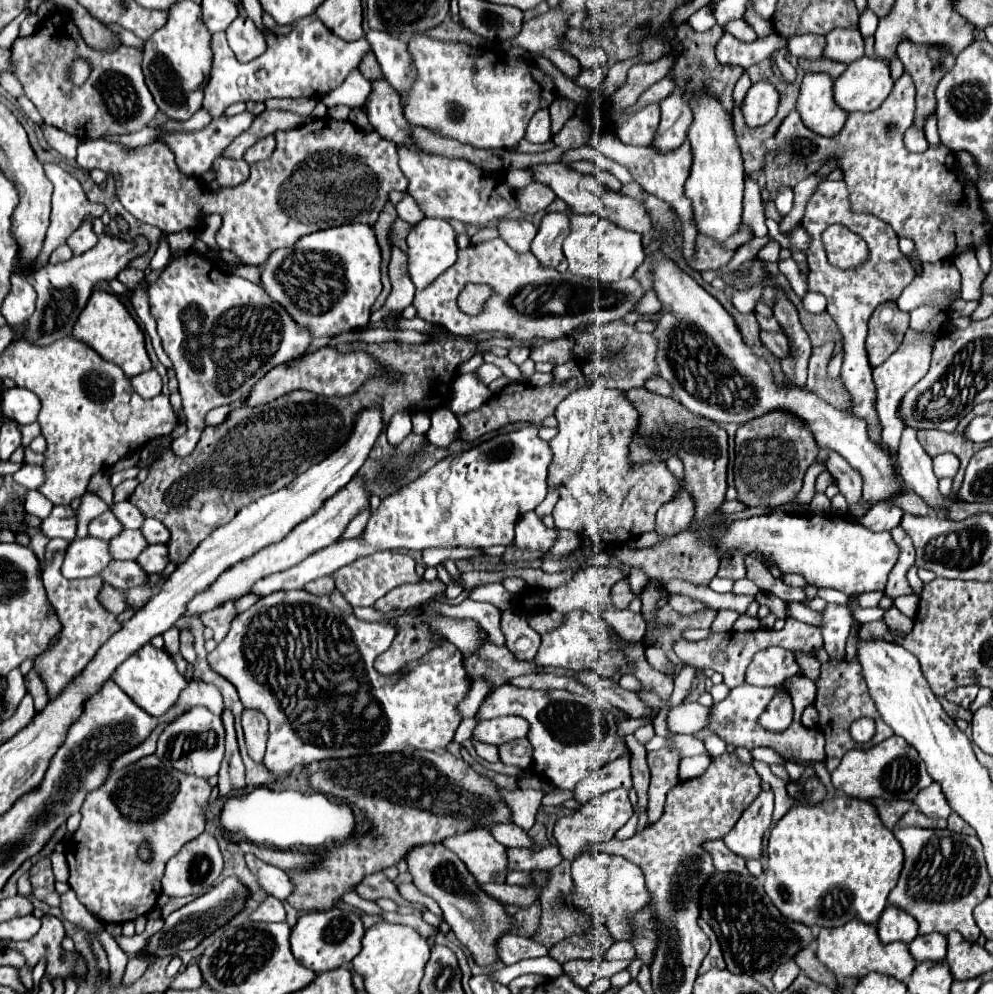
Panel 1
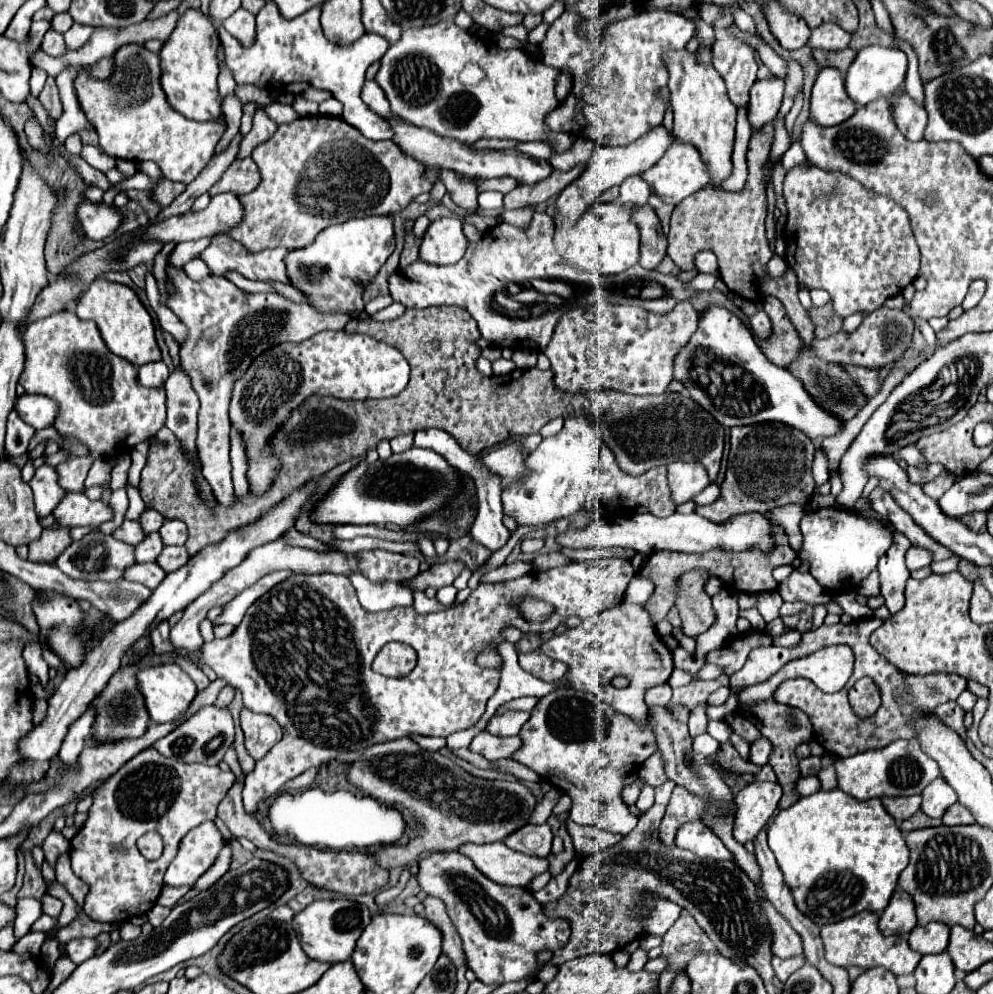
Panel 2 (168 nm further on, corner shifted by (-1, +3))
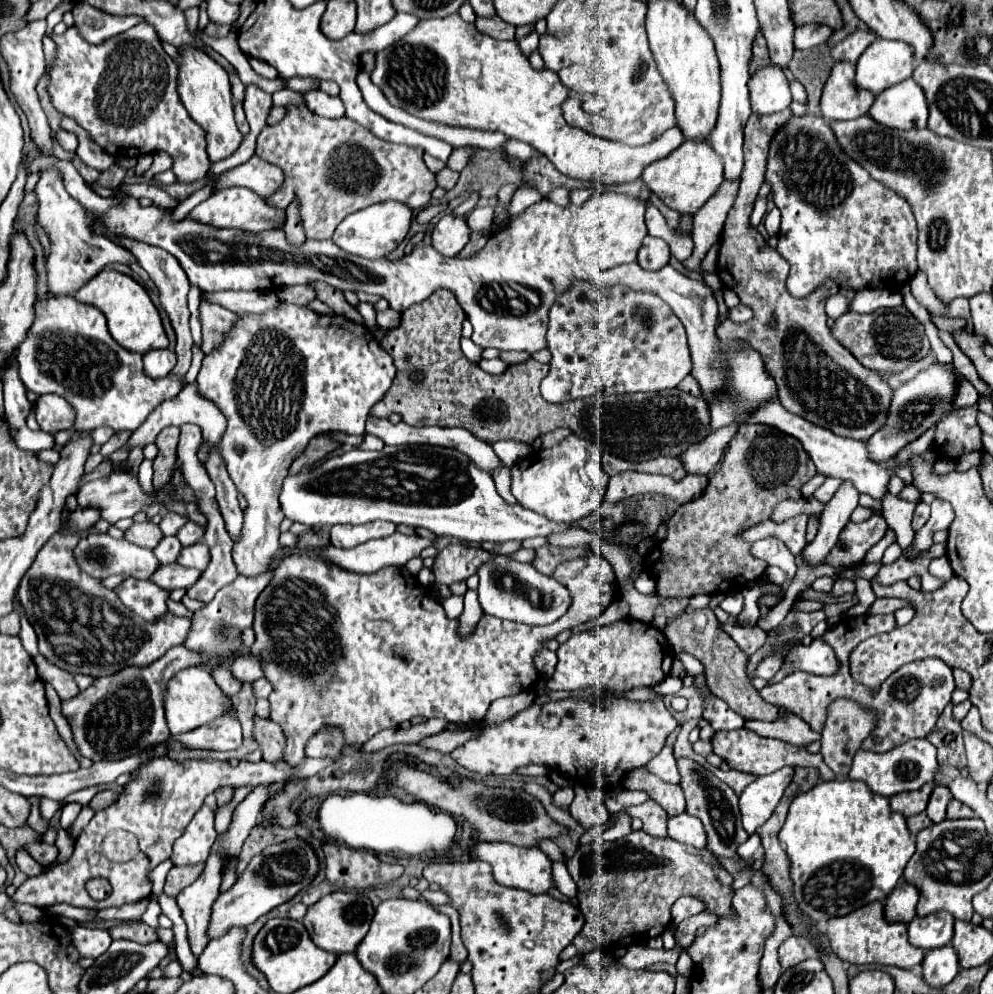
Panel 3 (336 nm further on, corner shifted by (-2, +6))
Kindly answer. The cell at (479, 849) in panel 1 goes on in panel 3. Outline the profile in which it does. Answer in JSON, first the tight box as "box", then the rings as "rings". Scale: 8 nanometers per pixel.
{"box":[473,842,553,894],"rings":[[[477,842],[473,846],[473,856],[489,862],[493,868],[495,880],[503,886],[521,888],[531,894],[545,894],[549,888],[553,888],[551,860],[539,848],[517,848],[501,842]]]}

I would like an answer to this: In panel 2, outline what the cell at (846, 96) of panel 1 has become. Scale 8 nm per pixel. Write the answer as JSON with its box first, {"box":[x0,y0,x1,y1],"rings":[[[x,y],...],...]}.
{"box":[846,45,906,105],"rings":[[[870,45],[858,51],[854,63],[850,65],[846,73],[846,91],[850,99],[856,105],[866,105],[878,97],[888,97],[894,93],[906,77],[906,53],[896,49],[896,47],[880,47],[880,45]]]}

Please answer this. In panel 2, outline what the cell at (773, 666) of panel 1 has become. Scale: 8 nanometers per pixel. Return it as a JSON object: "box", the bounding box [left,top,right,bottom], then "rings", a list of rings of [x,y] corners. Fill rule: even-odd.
{"box":[730,617,966,757],"rings":[[[876,617],[856,619],[856,633],[854,633],[854,623],[848,623],[848,625],[844,625],[844,623],[822,625],[818,631],[802,633],[802,639],[800,639],[798,647],[794,647],[794,649],[786,649],[786,647],[775,645],[752,649],[750,655],[748,655],[746,665],[730,677],[730,685],[732,687],[744,687],[744,685],[752,685],[752,683],[770,679],[780,667],[784,667],[784,663],[792,661],[792,657],[794,659],[804,657],[804,655],[808,655],[812,651],[818,651],[822,647],[842,643],[842,645],[848,645],[856,655],[854,673],[852,673],[850,681],[844,685],[842,691],[838,691],[834,695],[826,695],[810,679],[790,679],[790,681],[784,681],[784,683],[778,685],[778,689],[774,691],[774,701],[802,709],[808,715],[808,719],[814,727],[814,739],[834,757],[850,757],[850,755],[862,753],[862,751],[882,749],[890,741],[896,741],[896,739],[912,739],[912,737],[916,737],[916,729],[912,727],[914,725],[912,717],[916,713],[932,713],[940,703],[956,701],[958,695],[966,689],[966,679],[960,677],[960,675],[954,675],[954,673],[910,675],[910,673],[898,671],[892,663],[888,663],[888,659],[878,655],[874,651],[874,647],[870,645],[870,641],[868,641],[870,635],[882,623],[884,621],[876,619]],[[860,677],[872,677],[874,683],[880,687],[882,705],[874,713],[874,719],[858,717],[852,711],[850,703],[848,703],[848,691]]]}

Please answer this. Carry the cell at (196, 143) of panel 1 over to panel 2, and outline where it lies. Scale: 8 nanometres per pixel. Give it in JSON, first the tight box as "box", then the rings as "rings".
{"box":[74,43,226,183],"rings":[[[126,43],[114,55],[114,69],[108,79],[92,79],[84,67],[74,79],[76,97],[88,123],[100,137],[104,153],[126,161],[154,161],[166,179],[190,183],[208,165],[214,147],[226,131],[226,121],[190,121],[168,105],[160,85],[160,57],[144,45]]]}

